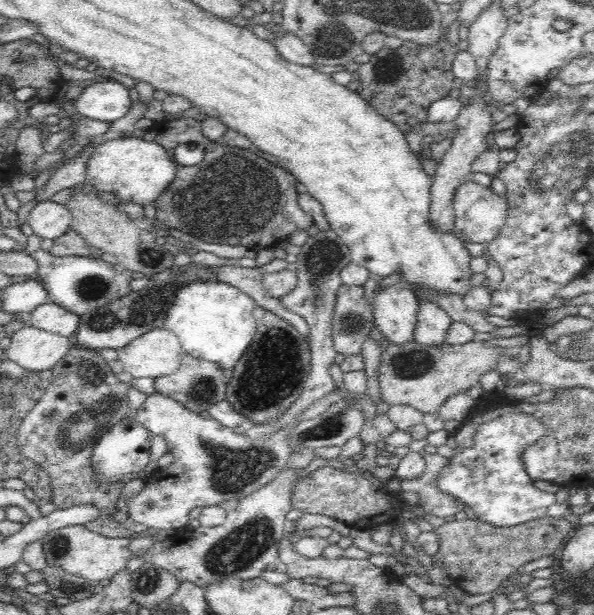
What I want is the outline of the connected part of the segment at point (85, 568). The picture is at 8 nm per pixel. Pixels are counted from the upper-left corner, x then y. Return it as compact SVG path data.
M74 525L48 533L41 542L48 565L98 584L105 579L110 580L125 568L131 558L130 543L133 538L135 535L121 538L105 537L103 534L92 532L84 525Z

